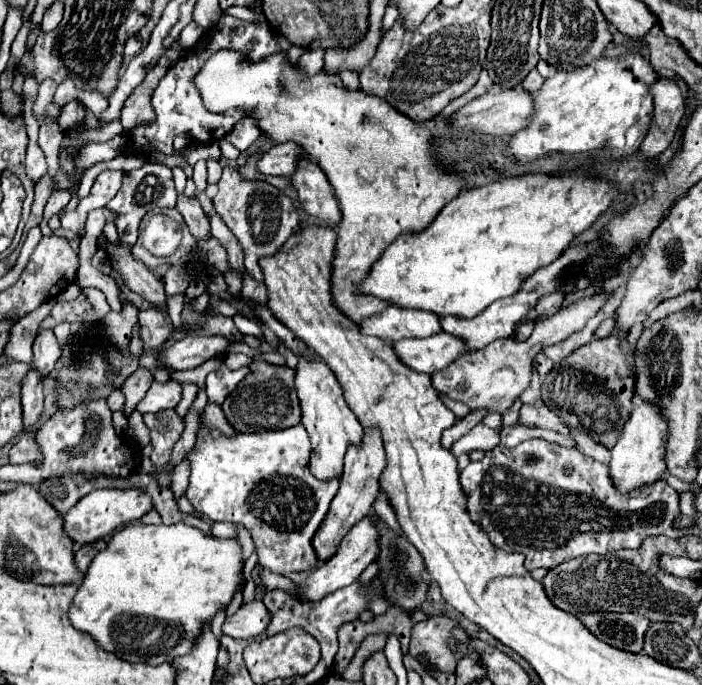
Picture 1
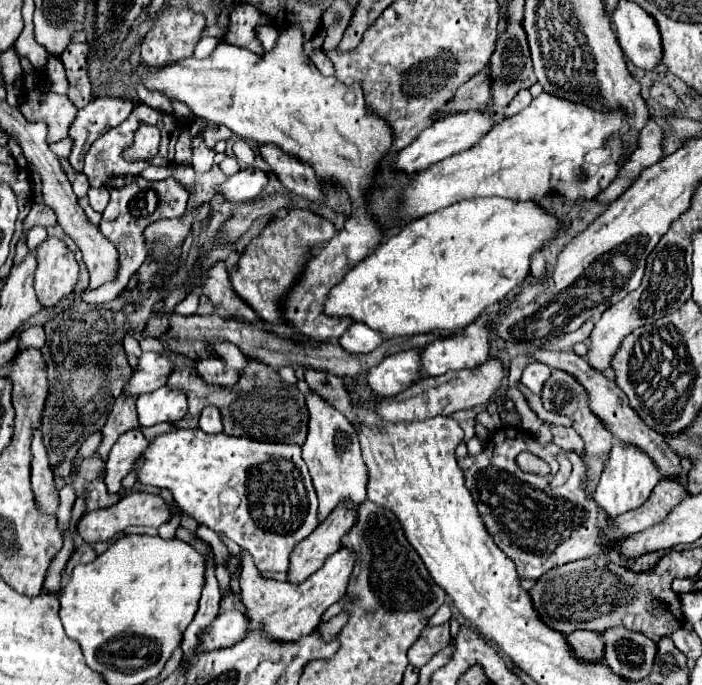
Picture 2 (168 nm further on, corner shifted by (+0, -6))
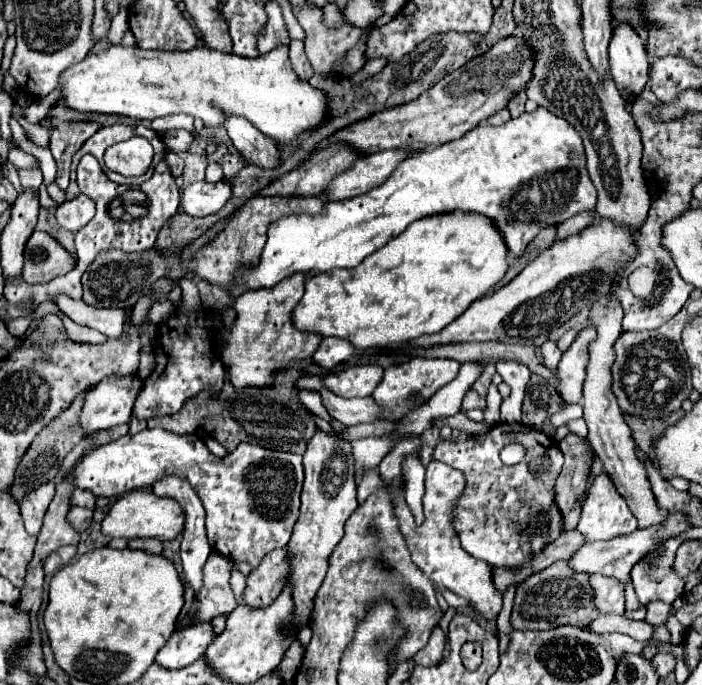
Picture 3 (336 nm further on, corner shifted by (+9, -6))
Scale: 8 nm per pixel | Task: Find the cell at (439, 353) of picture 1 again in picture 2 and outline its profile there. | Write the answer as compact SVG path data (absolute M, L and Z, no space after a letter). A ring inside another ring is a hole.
M405 350L393 356L387 356L375 368L365 372L365 382L375 396L395 396L403 392L409 384L417 380L417 372L421 366L421 350Z

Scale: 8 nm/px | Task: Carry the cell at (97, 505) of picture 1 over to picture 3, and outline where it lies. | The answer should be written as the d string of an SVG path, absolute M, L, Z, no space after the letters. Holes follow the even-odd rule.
M132 490L120 496L108 510L106 518L102 520L102 534L110 538L160 538L172 540L184 528L184 514L176 500L156 496L154 492L146 490Z

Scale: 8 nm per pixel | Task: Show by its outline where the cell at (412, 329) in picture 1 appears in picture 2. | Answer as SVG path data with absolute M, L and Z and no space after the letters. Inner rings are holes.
M351 324L339 338L341 348L345 348L349 354L373 352L381 342L381 336L377 336L371 328L365 328L365 324Z

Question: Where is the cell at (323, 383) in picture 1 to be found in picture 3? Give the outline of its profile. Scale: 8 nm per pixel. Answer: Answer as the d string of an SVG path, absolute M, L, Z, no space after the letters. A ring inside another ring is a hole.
M316 430L312 440L308 440L308 448L304 452L304 488L302 488L302 506L300 518L294 526L294 534L288 542L288 556L292 558L292 570L288 584L292 586L296 610L294 622L300 630L310 622L312 600L326 576L328 556L332 548L340 542L344 534L344 522L356 510L356 478L352 476L352 444L342 440L342 436L334 432Z

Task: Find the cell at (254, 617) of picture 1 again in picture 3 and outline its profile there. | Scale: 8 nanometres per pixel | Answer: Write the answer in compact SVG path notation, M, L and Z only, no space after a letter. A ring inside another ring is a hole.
M190 624L184 626L182 630L176 630L168 644L158 652L156 662L162 664L164 668L184 668L192 662L196 662L198 658L204 656L204 648L208 648L208 644L216 638L214 634L214 626L210 624Z

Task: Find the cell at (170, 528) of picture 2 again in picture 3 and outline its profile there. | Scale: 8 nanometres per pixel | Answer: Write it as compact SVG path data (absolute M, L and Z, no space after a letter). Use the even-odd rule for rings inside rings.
M136 538L136 540L130 540L128 546L130 548L144 548L146 552L152 552L152 554L162 552L162 540L156 540L156 538Z

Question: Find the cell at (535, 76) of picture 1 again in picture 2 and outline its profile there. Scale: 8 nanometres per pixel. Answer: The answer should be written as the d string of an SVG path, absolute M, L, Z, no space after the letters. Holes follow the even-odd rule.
M525 90L525 92L519 92L517 96L515 96L515 100L505 108L505 118L509 118L509 116L513 116L513 114L519 114L523 108L527 108L531 104L531 94L529 94L529 90Z

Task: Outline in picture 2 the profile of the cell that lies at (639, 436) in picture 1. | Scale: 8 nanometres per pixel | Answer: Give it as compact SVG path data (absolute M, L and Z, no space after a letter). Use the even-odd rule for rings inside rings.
M615 444L605 462L605 470L593 500L609 518L615 518L623 512L639 508L649 498L651 490L657 486L659 480L661 476L657 476L657 468L653 468L653 460L649 460L649 456L645 456L643 452L637 452L637 448Z

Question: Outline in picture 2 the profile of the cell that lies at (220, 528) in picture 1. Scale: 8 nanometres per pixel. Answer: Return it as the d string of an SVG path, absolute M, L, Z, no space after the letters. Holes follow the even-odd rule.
M339 550L331 554L325 564L313 572L305 582L301 584L289 584L289 582L275 582L275 580L263 580L257 572L251 556L243 552L241 562L241 596L245 606L245 616L249 620L247 630L261 630L265 638L275 642L297 642L301 636L311 634L321 620L321 614L335 602L339 602L345 596L349 570L353 570L355 556L349 554L349 550Z

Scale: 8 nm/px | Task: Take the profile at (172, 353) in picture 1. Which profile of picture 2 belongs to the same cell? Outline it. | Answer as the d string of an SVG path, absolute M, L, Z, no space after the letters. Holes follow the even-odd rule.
M169 350L165 356L159 356L155 352L143 352L139 364L133 368L129 382L123 388L123 394L129 398L137 398L141 394L161 388L171 372L171 356L175 354Z

